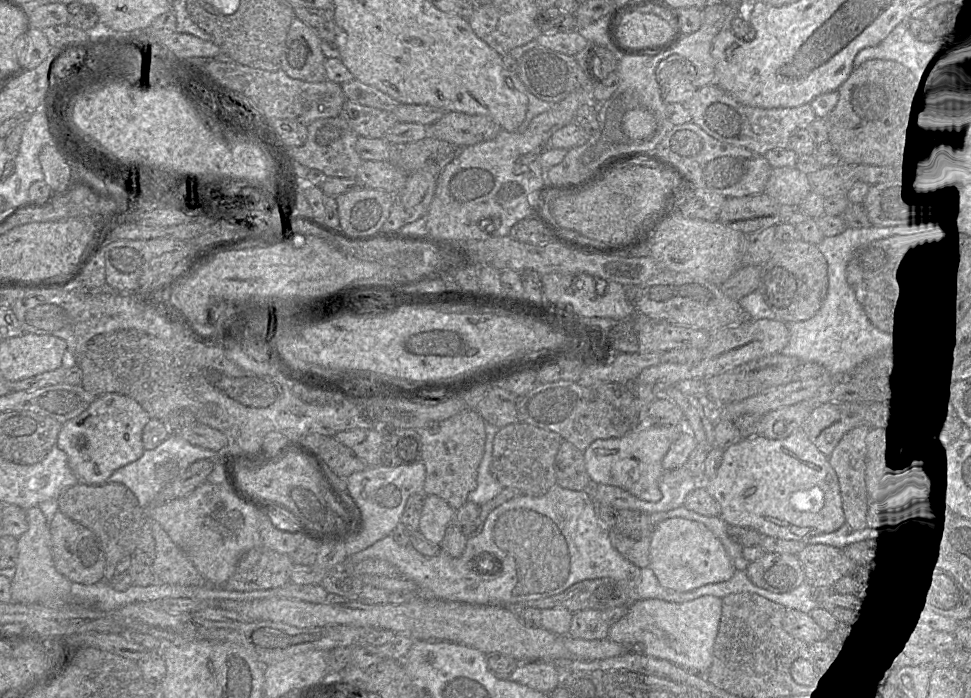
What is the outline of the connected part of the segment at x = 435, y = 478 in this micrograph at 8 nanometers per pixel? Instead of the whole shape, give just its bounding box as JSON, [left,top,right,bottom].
[419,409,486,510]

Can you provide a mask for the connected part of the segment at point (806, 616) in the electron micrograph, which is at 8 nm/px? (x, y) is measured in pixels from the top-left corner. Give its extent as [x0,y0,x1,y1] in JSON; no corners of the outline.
[783,609,829,645]

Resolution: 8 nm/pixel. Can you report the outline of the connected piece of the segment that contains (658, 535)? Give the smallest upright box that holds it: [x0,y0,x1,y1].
[649,518,736,592]

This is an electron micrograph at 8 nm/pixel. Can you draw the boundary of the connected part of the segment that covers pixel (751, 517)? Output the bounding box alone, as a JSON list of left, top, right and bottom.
[704,428,846,543]

